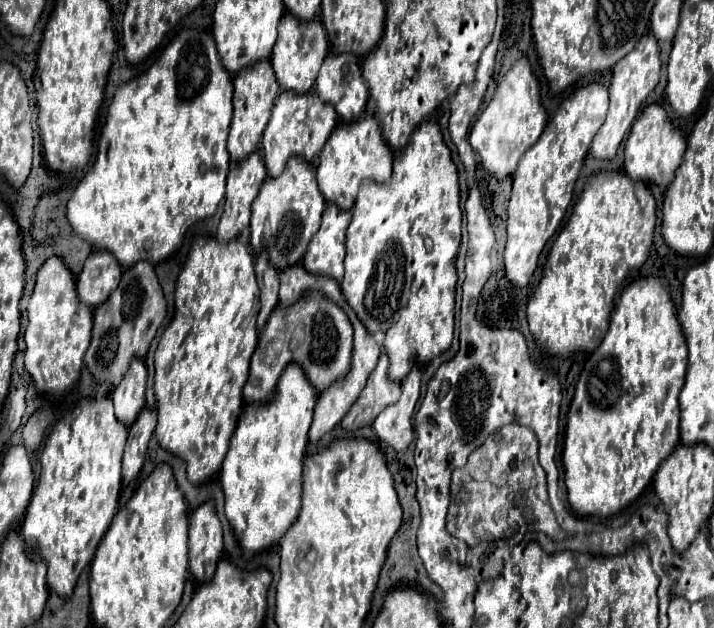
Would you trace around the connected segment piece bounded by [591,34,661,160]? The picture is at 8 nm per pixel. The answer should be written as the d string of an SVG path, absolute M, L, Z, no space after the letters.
M645 34L639 44L633 48L633 52L629 52L621 62L615 64L613 68L613 80L609 86L609 96L611 96L611 106L609 106L609 114L605 124L599 128L599 132L593 138L591 144L591 156L601 158L601 160L611 160L615 158L621 142L625 140L625 136L629 134L643 102L647 100L647 96L651 94L651 90L657 86L659 82L659 74L661 74L661 60L659 60L659 42L653 34Z

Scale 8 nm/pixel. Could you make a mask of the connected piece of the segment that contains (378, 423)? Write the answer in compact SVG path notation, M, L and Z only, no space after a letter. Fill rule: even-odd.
M413 368L407 378L401 382L401 398L397 404L387 406L377 420L373 422L373 428L377 436L387 442L395 452L407 450L407 446L413 442L413 412L415 404L421 394L421 374L419 368Z

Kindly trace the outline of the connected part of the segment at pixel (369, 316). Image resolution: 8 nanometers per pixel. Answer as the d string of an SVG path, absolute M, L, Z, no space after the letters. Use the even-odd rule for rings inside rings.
M423 122L417 126L409 146L395 156L393 176L387 182L361 182L355 212L351 210L351 214L341 288L367 330L371 334L385 334L403 312L409 288L423 282L425 270L431 264L429 254L449 254L451 262L461 244L459 178L437 124ZM425 238L435 242L433 252L425 248Z

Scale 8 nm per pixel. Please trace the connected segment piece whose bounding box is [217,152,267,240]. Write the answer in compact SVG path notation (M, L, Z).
M259 152L251 154L247 160L229 166L227 176L227 202L217 230L217 240L229 240L241 234L249 226L251 204L265 182L267 172Z

